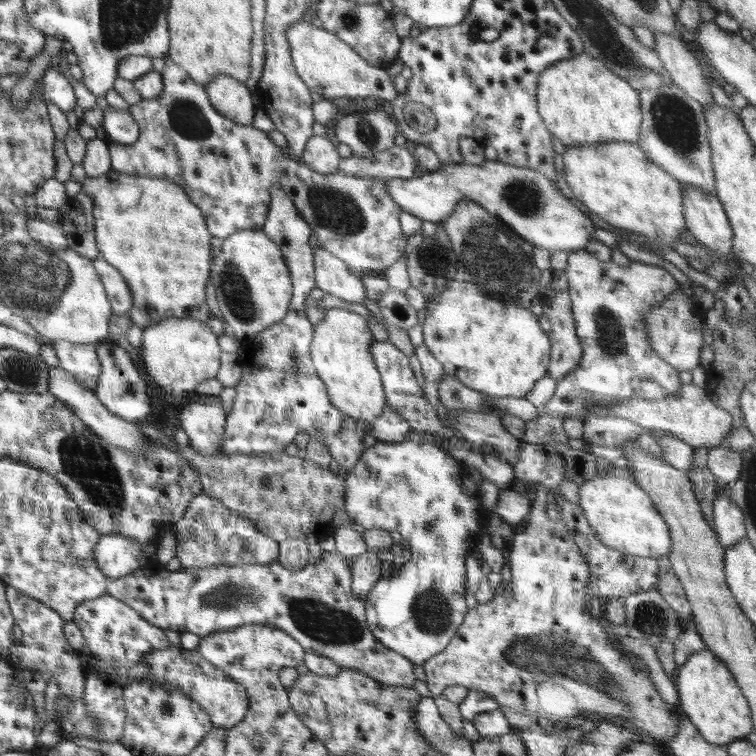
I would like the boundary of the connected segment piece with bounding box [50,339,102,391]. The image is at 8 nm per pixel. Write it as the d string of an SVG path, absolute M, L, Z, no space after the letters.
M56 339L50 342L50 346L58 360L56 366L73 374L76 382L85 389L96 389L102 371L96 355L98 343L76 344Z

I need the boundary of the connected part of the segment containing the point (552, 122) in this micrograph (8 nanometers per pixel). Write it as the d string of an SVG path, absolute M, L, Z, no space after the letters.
M588 53L556 61L538 75L537 109L544 125L552 136L558 137L565 146L604 141L638 142L643 114L639 92L624 77L612 72L602 61Z

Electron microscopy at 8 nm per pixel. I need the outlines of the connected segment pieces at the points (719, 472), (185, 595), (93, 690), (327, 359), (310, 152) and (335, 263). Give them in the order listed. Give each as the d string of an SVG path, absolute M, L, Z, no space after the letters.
M714 447L707 451L707 467L721 484L727 485L740 477L742 469L742 452L729 447Z
M324 551L316 564L308 564L297 571L283 568L276 560L270 565L243 565L242 567L215 567L214 569L179 569L168 571L159 562L153 563L152 570L136 569L122 577L110 579L107 593L133 608L150 624L178 633L192 632L199 637L218 631L229 631L247 624L272 625L292 636L301 648L312 649L328 657L344 668L356 669L381 684L394 687L414 686L414 664L398 652L384 646L370 632L366 623L363 600L352 593L351 563L336 551Z
M86 684L86 704L90 712L98 712L100 717L100 728L98 728L98 741L117 741L120 742L122 738L122 731L124 730L124 719L126 714L124 706L122 706L122 687L114 684Z
M330 308L313 331L311 362L326 385L332 405L355 420L373 422L385 405L381 376L371 354L375 338L365 318L344 308Z
M312 135L300 157L302 163L320 174L335 173L341 159L337 146L334 146L327 135Z
M319 245L313 252L313 261L317 288L343 301L364 305L366 286L360 277L350 272L343 260Z

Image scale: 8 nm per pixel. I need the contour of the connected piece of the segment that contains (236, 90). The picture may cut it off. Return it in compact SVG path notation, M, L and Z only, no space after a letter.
M216 75L204 88L212 107L220 115L240 124L253 125L256 108L245 84L232 76Z

